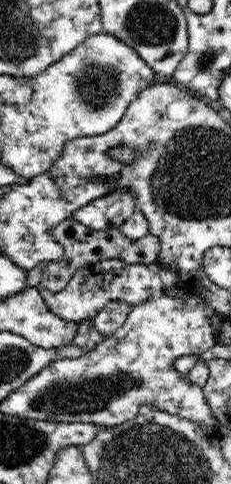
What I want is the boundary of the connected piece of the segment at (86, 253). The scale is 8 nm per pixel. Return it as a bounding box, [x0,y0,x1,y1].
[39,218,161,293]

